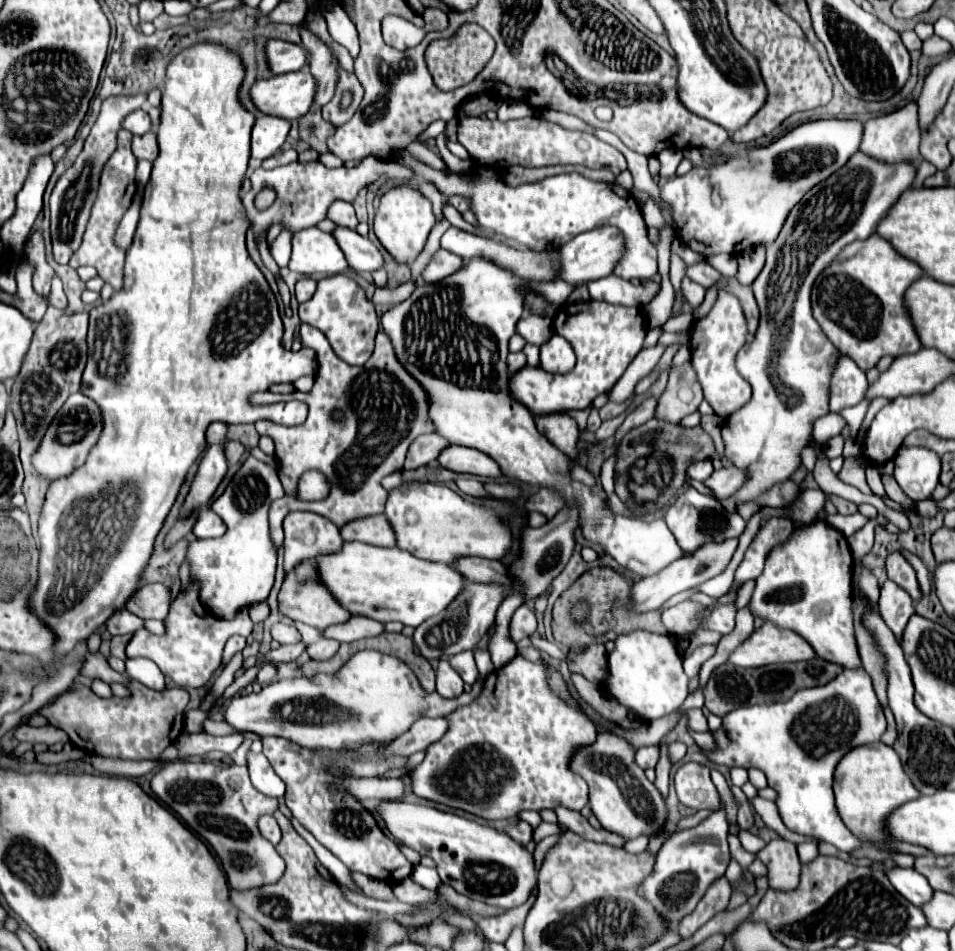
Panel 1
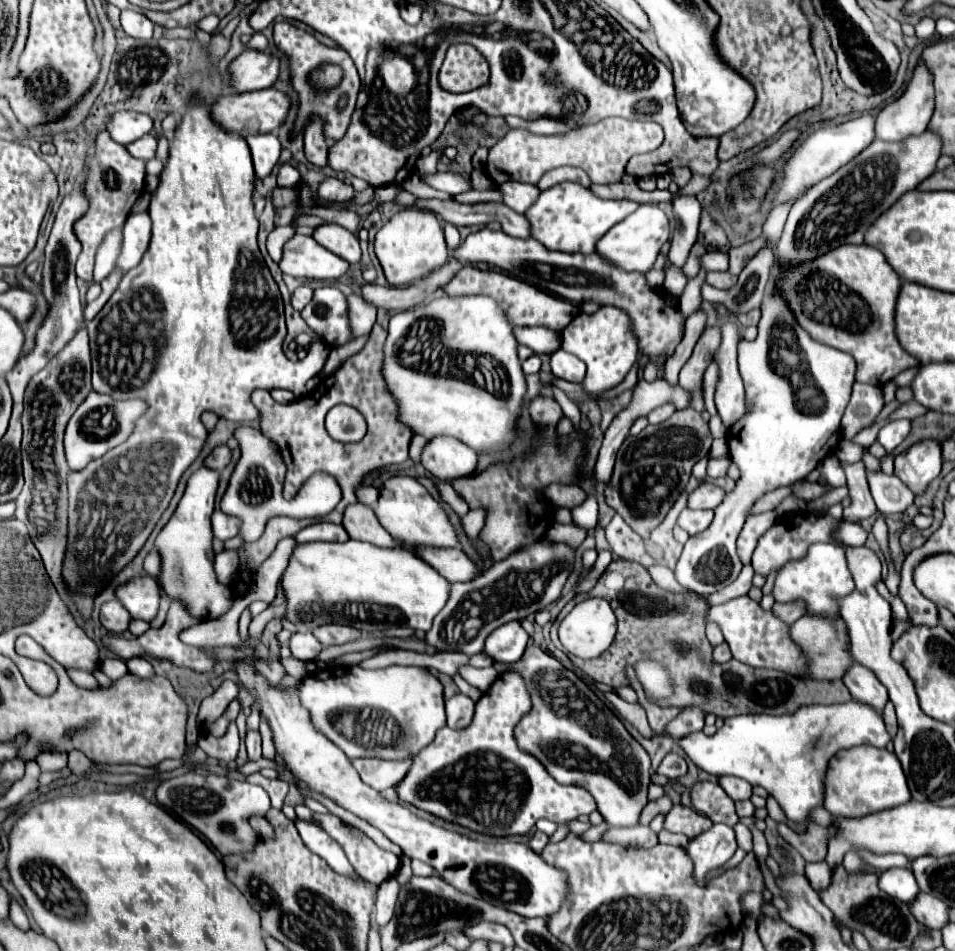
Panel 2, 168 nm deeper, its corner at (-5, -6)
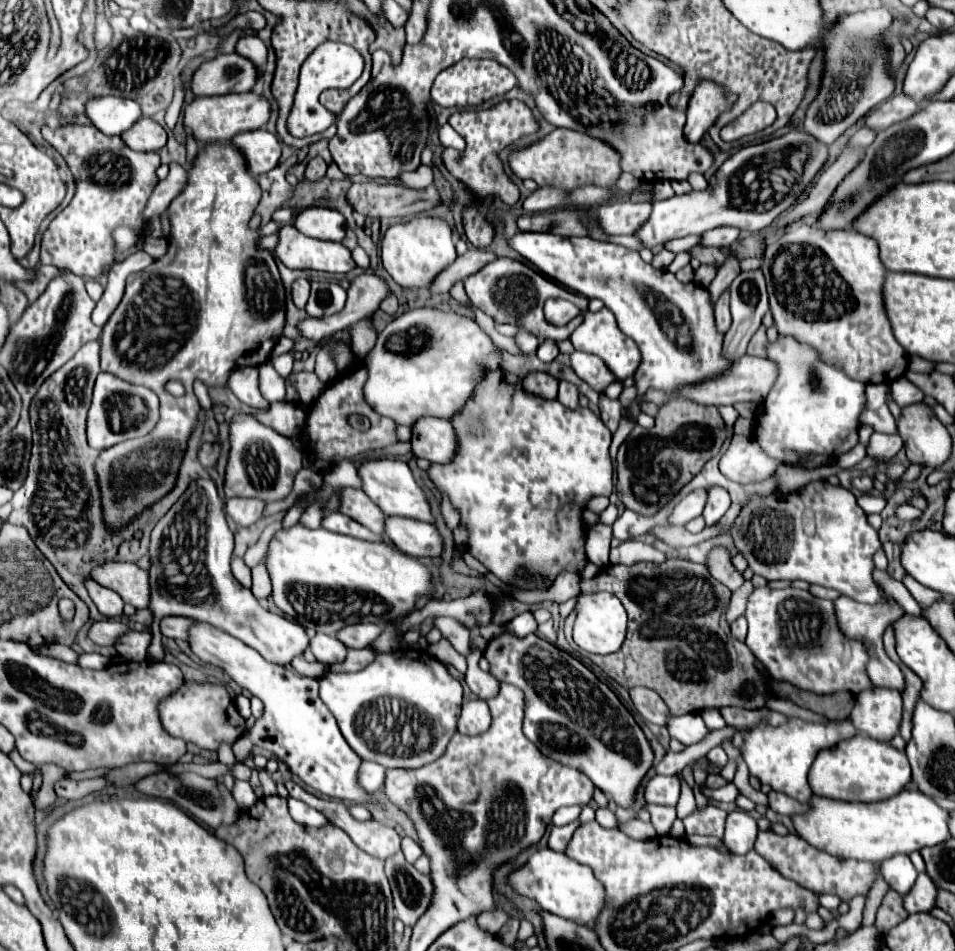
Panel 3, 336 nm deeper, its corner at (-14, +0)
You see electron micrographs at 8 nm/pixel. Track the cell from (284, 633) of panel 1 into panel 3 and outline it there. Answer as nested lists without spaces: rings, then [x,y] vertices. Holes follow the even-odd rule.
[[[316,634],[310,640],[310,650],[316,656],[316,660],[324,662],[326,666],[330,666],[334,662],[342,662],[348,652],[348,648],[338,638],[326,636],[326,634]]]

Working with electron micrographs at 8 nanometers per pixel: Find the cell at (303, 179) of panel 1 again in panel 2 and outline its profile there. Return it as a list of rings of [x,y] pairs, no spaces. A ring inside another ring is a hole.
[[[445,172],[445,174],[433,174],[433,176],[427,176],[427,178],[423,178],[427,184],[431,184],[433,188],[437,188],[437,190],[443,190],[443,192],[447,192],[447,194],[451,194],[451,196],[457,196],[457,194],[461,194],[461,192],[467,192],[471,186],[469,186],[469,182],[465,180],[465,178],[461,178],[459,174],[455,174],[455,172]]]

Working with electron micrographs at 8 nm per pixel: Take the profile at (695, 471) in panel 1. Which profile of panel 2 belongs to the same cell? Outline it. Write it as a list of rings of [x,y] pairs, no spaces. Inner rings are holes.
[[[725,454],[725,456],[721,456],[721,458],[709,460],[707,476],[711,476],[711,478],[723,478],[723,476],[727,476],[729,464],[731,464],[731,456],[729,456],[729,454]]]

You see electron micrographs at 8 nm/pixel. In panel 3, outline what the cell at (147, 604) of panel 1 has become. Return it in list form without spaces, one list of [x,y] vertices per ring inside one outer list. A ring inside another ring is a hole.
[[[106,562],[104,566],[94,568],[94,580],[110,590],[114,590],[116,594],[122,596],[122,600],[126,604],[132,604],[136,610],[140,608],[148,608],[150,604],[150,576],[148,570],[142,570],[138,564],[130,564],[130,562]]]

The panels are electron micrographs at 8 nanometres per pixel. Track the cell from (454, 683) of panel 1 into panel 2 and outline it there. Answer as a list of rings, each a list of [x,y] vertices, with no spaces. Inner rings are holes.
[[[455,694],[445,702],[445,708],[447,708],[447,726],[461,730],[471,724],[475,702],[465,694]]]

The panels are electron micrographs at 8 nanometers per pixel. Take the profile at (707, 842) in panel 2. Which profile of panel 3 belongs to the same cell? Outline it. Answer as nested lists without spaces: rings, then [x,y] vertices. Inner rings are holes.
[[[742,810],[730,812],[726,818],[726,832],[724,832],[724,846],[732,854],[746,854],[752,850],[754,840],[758,834],[756,820]]]

